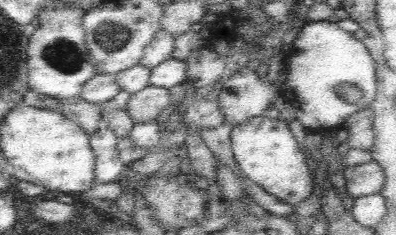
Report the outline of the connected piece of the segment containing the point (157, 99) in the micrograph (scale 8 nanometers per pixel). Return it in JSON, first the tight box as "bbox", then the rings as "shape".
{"bbox":[126,84,171,123],"shape":[[[148,84],[130,95],[126,111],[135,123],[158,120],[159,115],[171,105],[170,93],[164,87]]]}

